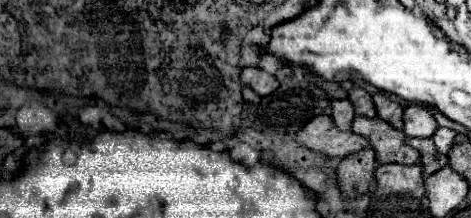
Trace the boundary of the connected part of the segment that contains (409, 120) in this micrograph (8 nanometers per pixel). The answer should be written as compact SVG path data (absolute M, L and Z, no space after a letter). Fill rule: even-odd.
M410 104L404 112L404 134L408 138L430 138L438 124L432 112L422 104Z

